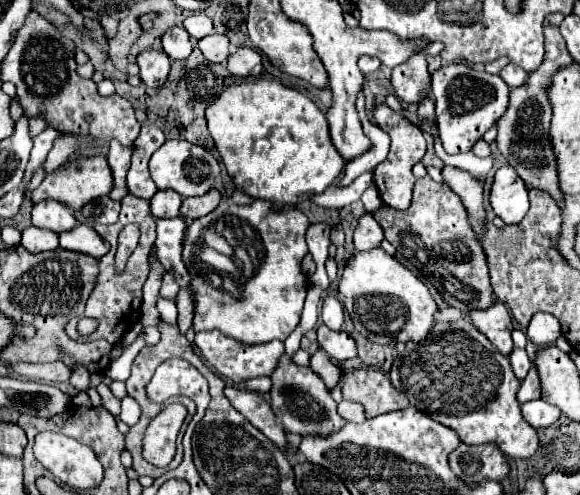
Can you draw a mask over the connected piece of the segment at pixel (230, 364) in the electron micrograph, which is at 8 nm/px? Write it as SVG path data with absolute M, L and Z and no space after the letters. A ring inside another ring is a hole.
M198 332L194 344L200 348L204 360L224 378L230 378L232 382L242 382L246 378L260 378L260 376L272 376L276 370L276 364L280 362L280 356L284 354L284 344L280 340L272 340L268 344L236 344L236 340L222 336L220 332Z

